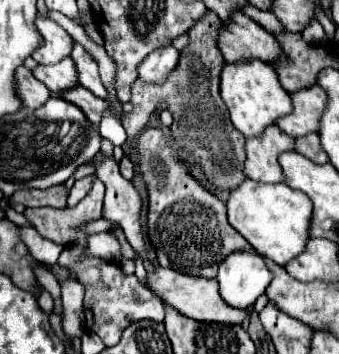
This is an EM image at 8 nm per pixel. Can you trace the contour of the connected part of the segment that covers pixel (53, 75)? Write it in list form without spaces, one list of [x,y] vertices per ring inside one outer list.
[[[69,56],[63,58],[63,62],[57,62],[57,66],[37,64],[33,68],[33,74],[51,90],[53,96],[57,96],[61,90],[69,90],[71,86],[77,86],[75,64]]]

